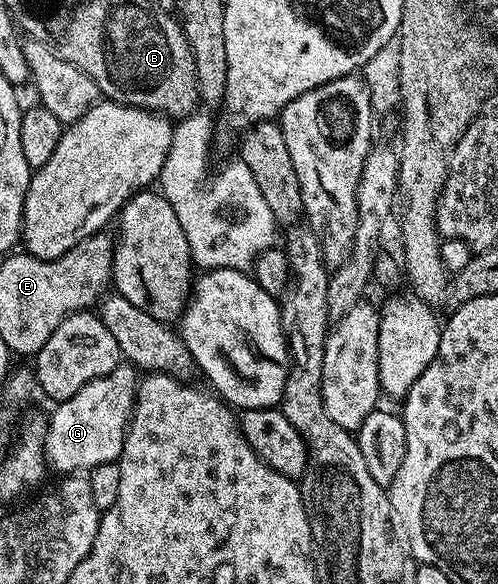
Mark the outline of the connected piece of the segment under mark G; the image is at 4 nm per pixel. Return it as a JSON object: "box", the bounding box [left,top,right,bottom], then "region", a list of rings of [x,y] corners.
{"box":[43,364,137,476],"region":[[[120,364],[113,372],[97,380],[89,380],[81,392],[69,396],[69,400],[54,407],[51,419],[46,419],[47,435],[43,441],[43,454],[47,457],[48,467],[52,471],[60,470],[60,475],[71,476],[76,472],[90,472],[95,466],[106,462],[118,462],[123,451],[123,437],[127,434],[127,424],[131,421],[131,410],[135,406],[135,388],[137,374],[130,365]]]}

